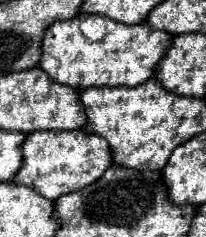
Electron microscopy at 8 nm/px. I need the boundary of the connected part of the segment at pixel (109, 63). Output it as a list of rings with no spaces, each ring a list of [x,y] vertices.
[[[80,17],[68,21],[56,21],[46,29],[40,67],[58,83],[74,89],[102,87],[102,85],[126,85],[136,87],[154,77],[160,59],[172,47],[174,35],[168,31],[156,31],[146,21],[138,25],[116,23],[106,19],[106,35],[102,41],[88,41],[80,29]]]

